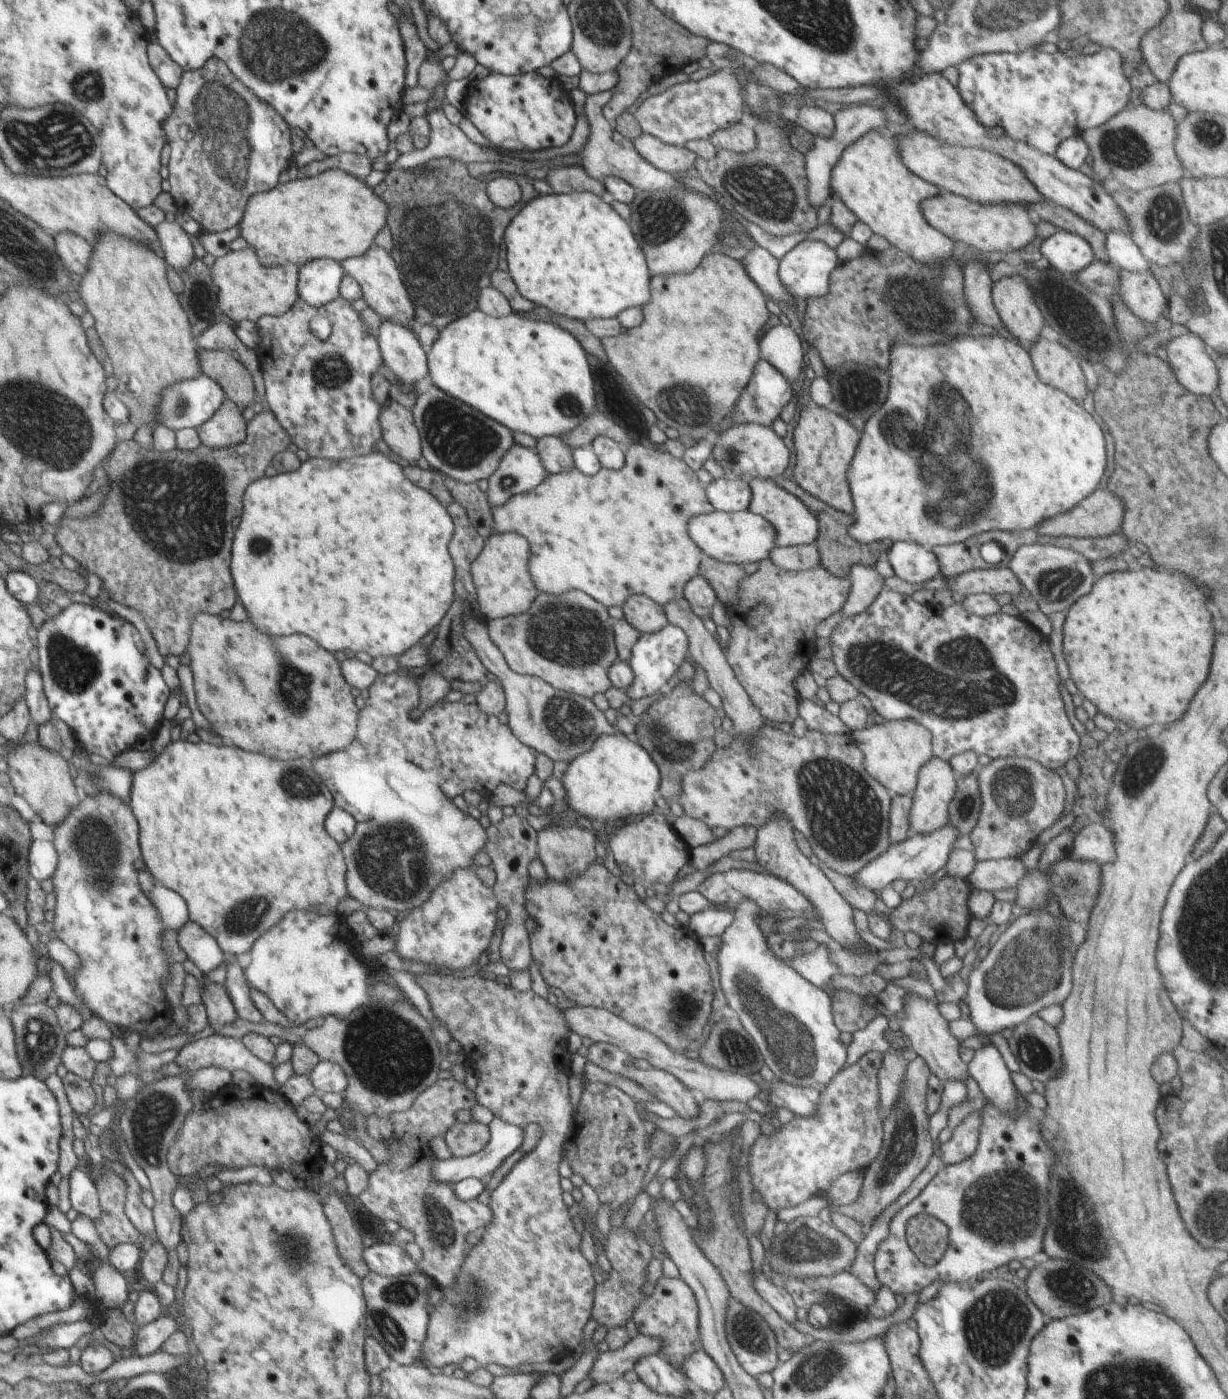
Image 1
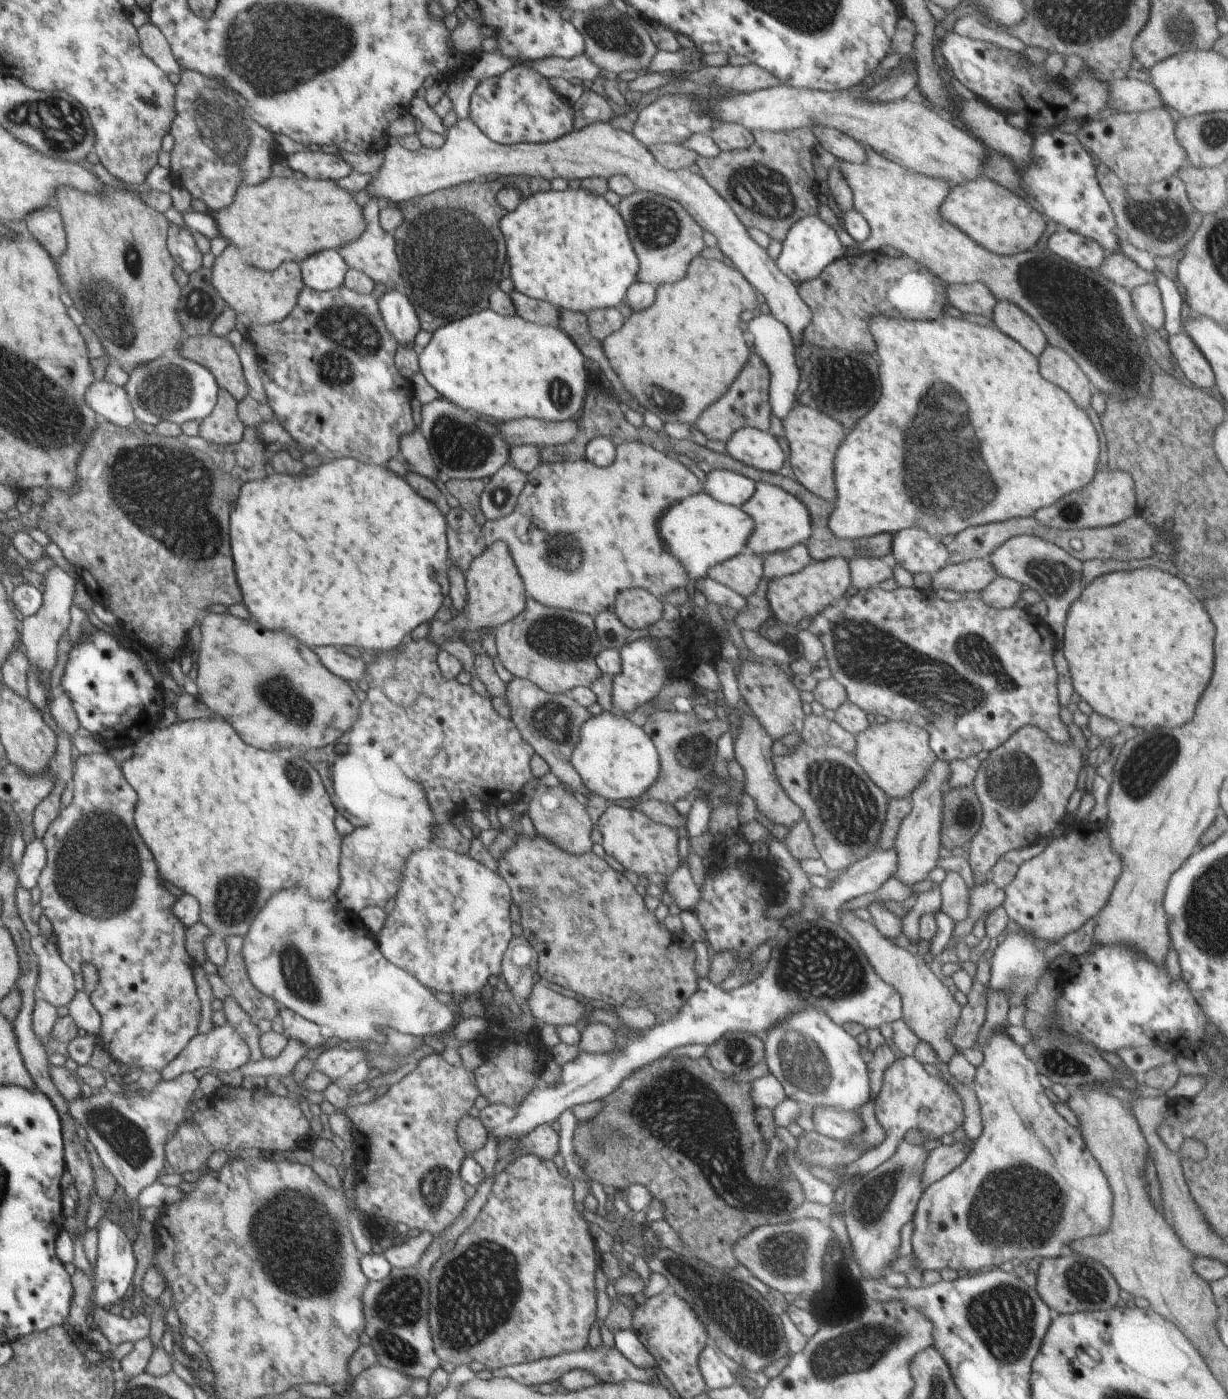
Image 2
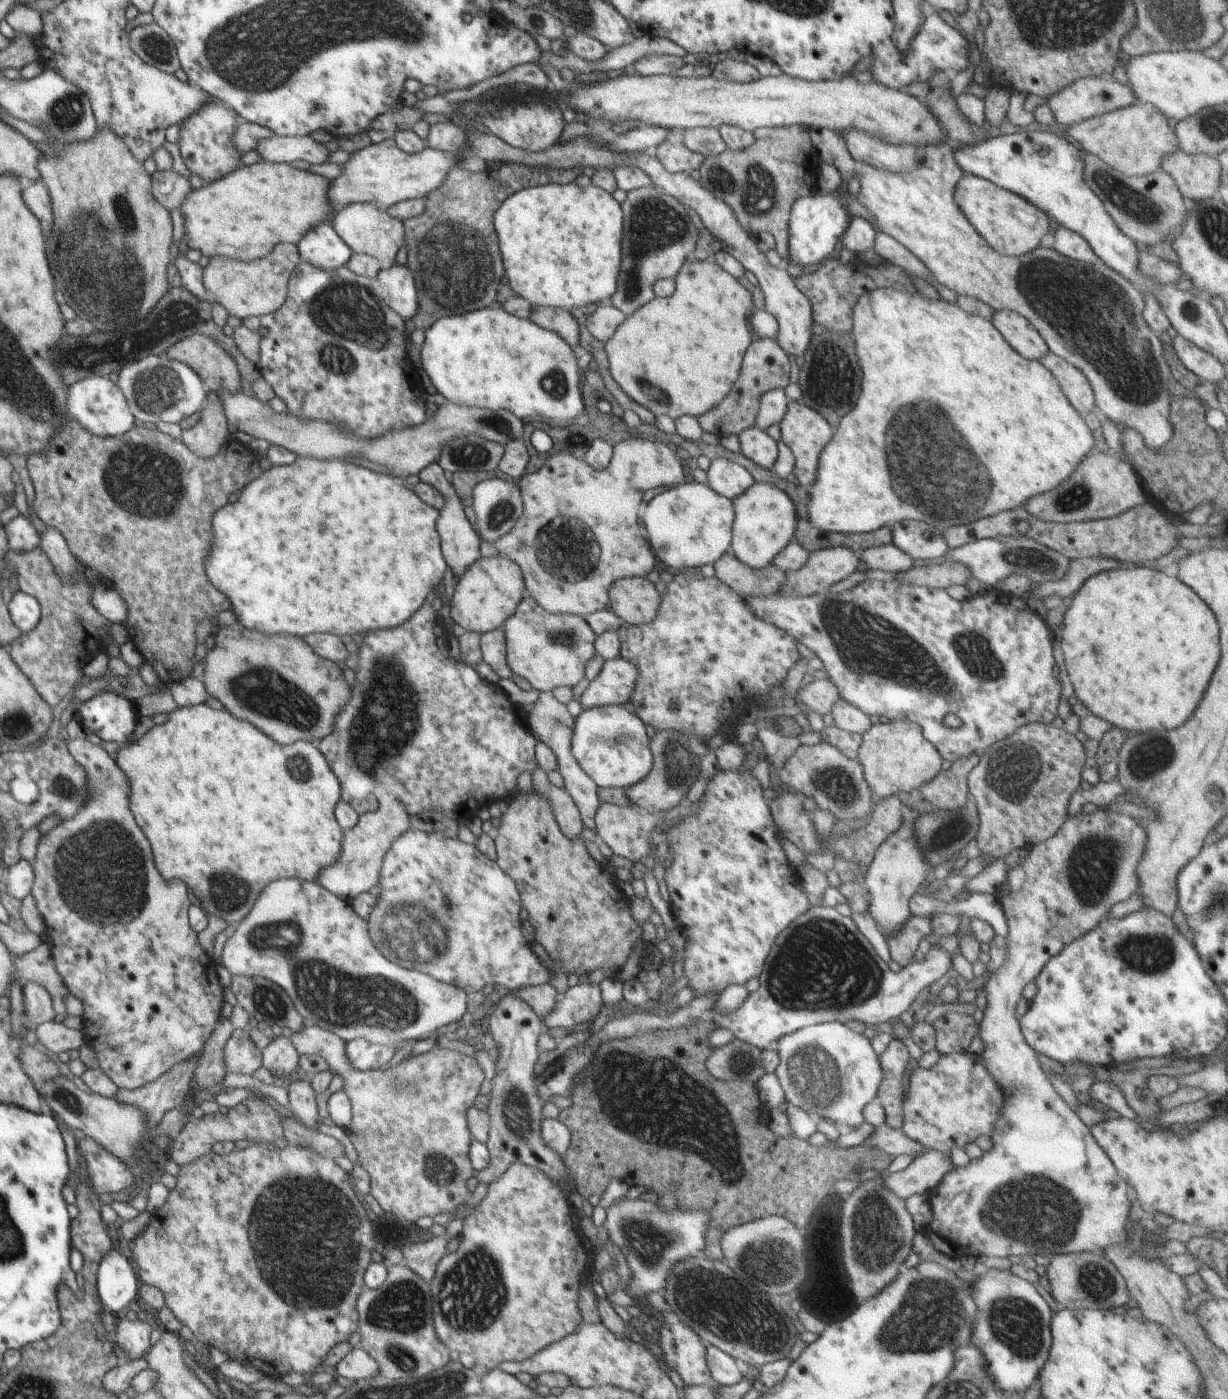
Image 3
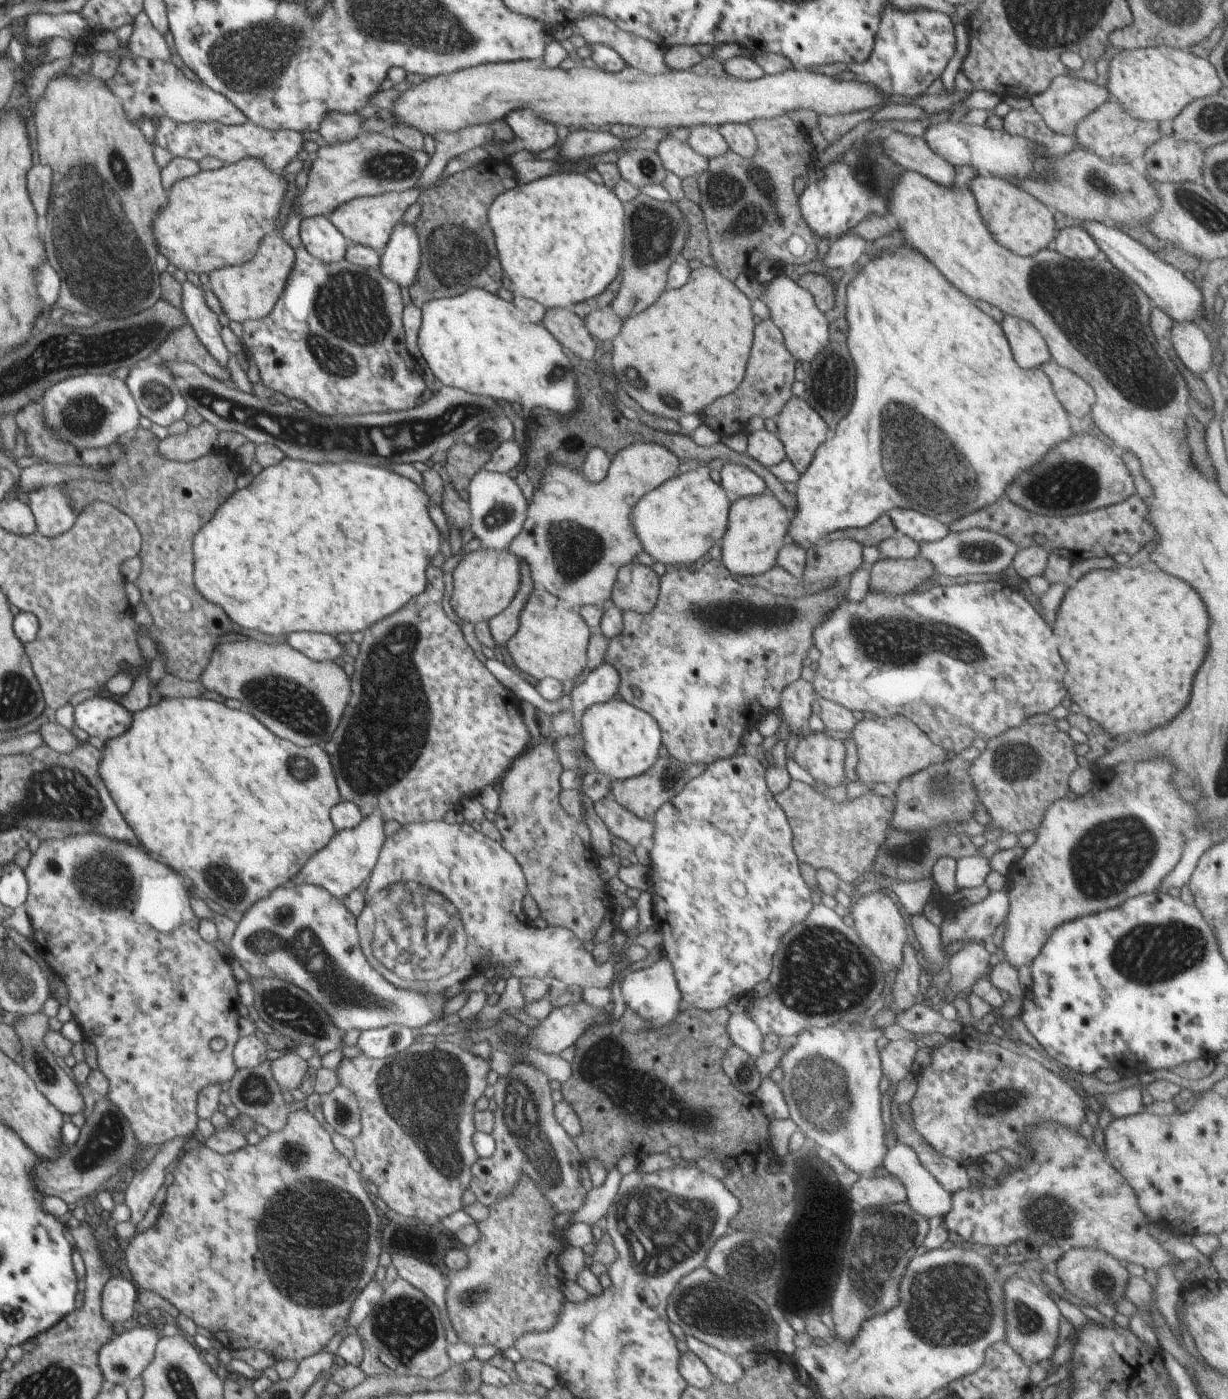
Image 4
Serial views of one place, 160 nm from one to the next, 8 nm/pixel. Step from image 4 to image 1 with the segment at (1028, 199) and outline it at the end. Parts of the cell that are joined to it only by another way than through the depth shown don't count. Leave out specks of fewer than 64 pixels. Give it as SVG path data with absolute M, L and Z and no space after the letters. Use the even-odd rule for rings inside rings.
M940 191L936 196L925 198L919 204L920 212L926 222L936 230L949 236L954 242L968 244L971 250L980 255L991 252L1012 252L1020 250L1035 237L1035 225L1022 205L980 205L960 195Z

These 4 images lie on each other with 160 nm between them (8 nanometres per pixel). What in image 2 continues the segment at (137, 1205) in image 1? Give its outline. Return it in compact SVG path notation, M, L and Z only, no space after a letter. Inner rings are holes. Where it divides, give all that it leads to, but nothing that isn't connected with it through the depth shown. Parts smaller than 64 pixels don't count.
M188 1073L163 1083L151 1093L136 1089L119 1092L107 1088L68 1102L68 1114L86 1131L98 1156L118 1181L119 1191L128 1196L132 1207L139 1204L140 1192L162 1176L161 1171L167 1171L164 1167L166 1143L188 1120L197 1088L199 1080L193 1073Z

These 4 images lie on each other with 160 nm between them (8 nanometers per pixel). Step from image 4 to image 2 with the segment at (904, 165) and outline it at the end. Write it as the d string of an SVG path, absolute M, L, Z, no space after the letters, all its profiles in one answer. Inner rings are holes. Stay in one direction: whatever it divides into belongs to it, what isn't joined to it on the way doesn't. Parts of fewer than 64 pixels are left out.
M816 125L812 128L818 143L839 161L861 163L865 159L864 146L841 130Z

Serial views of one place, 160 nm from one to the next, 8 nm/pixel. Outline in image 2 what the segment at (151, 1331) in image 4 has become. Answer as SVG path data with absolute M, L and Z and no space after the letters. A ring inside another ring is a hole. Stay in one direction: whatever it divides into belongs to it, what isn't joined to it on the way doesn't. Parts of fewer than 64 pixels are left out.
M94 1292L90 1296L89 1320L98 1324L99 1330L108 1338L112 1348L124 1342L136 1343L136 1340L150 1337L149 1313L138 1314L133 1318L129 1318L126 1314L116 1316L100 1306L94 1306Z

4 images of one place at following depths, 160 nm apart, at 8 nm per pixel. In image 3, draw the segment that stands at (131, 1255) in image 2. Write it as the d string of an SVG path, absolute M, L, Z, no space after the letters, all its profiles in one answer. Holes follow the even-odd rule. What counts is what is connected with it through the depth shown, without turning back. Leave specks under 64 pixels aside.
M112 1245L103 1254L97 1268L95 1285L99 1302L119 1318L129 1307L133 1307L132 1300L138 1292L138 1280L137 1272L128 1258Z

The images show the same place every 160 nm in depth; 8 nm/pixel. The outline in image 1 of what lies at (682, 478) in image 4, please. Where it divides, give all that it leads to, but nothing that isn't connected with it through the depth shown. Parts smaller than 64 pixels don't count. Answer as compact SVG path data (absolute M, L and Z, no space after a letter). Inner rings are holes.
M712 510L705 515L696 515L687 523L689 535L699 546L703 555L711 556L723 563L750 564L768 559L776 548L777 532L763 516L749 510L724 512Z

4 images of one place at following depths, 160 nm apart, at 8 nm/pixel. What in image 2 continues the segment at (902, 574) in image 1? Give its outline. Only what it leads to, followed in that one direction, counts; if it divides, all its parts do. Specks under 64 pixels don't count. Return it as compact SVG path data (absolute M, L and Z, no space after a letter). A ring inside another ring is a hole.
M912 527L893 535L891 558L911 575L917 572L933 575L948 564L949 552L939 539Z

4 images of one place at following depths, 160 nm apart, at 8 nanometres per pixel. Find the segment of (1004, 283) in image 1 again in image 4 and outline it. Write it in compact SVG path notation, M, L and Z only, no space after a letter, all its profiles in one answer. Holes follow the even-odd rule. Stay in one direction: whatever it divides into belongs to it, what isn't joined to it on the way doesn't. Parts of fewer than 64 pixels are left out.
M1005 315L1001 327L1010 342L1014 360L1022 368L1041 366L1051 359L1049 348L1046 348L1045 338L1027 320Z

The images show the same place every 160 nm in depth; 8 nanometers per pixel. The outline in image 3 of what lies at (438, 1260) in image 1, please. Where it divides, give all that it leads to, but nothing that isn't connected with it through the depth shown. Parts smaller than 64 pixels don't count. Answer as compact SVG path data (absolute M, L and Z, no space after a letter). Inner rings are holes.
M306 1021L299 1031L289 1034L299 1056L316 1053L328 1062L333 1076L340 1074L344 1077L342 1090L348 1095L352 1109L348 1135L358 1154L358 1161L370 1177L369 1194L380 1204L383 1212L410 1221L454 1214L470 1196L466 1187L466 1181L473 1173L469 1161L472 1141L468 1128L469 1113L485 1080L474 1058L465 1053L436 1047L386 1071L370 1071L367 1067L359 1071L353 1069L346 1058L345 1041L333 1031L322 1030L321 1026Z

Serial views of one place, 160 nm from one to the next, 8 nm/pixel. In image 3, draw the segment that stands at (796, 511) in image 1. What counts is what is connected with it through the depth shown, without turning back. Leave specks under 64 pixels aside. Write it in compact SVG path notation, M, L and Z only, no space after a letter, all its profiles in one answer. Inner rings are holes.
M754 483L744 494L733 500L735 519L733 522L730 552L748 569L764 568L795 538L797 514L795 504L780 487L772 483Z

